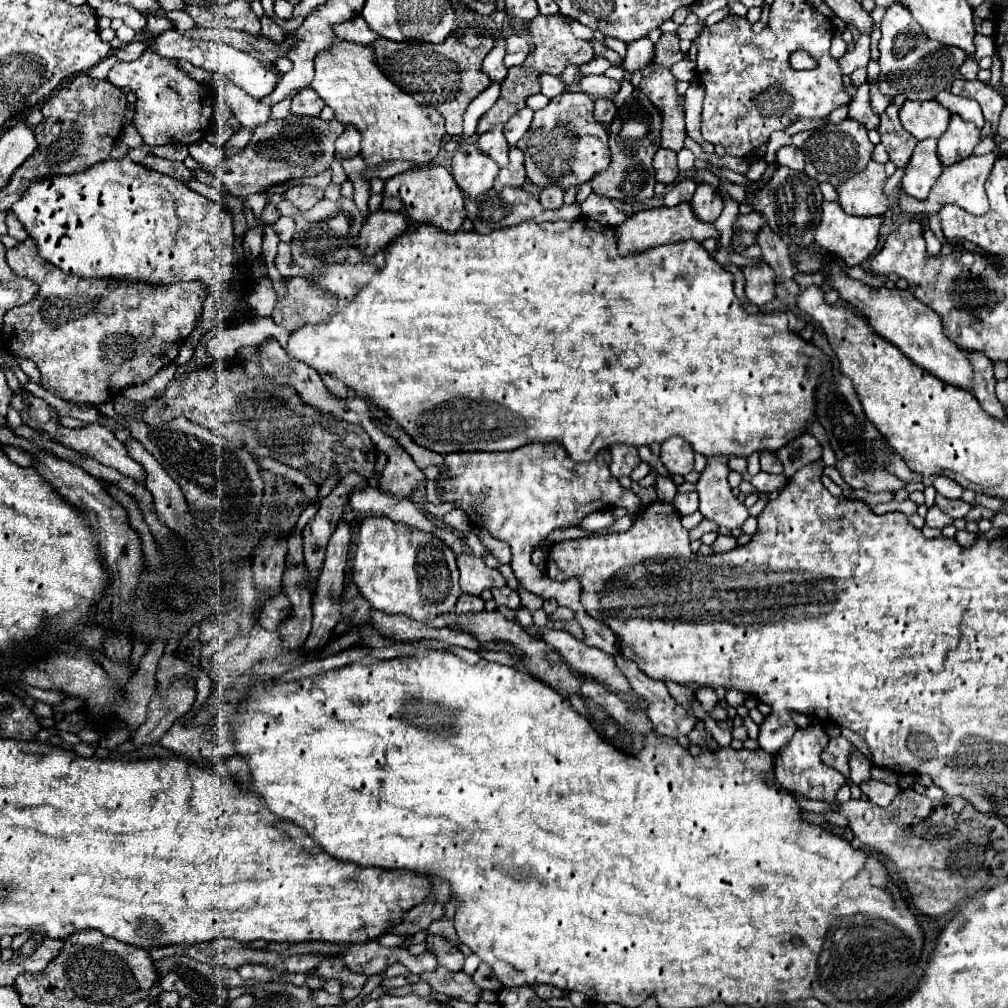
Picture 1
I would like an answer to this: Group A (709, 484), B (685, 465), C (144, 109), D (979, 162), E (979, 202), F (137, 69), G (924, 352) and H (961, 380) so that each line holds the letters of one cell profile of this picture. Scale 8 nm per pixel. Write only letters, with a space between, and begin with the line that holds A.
A
B
C F
D E
G H

